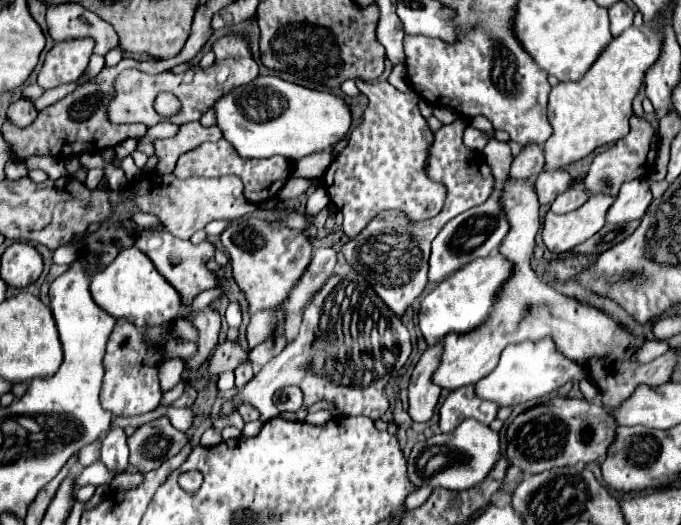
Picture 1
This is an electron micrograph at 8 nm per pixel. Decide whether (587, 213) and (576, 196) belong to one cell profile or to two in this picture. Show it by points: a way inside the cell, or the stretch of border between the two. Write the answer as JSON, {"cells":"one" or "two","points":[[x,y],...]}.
{"cells":"two","points":[[550,211],[554,214],[567,214],[572,212],[572,210],[580,208],[582,204],[585,204],[590,199],[591,195]]}

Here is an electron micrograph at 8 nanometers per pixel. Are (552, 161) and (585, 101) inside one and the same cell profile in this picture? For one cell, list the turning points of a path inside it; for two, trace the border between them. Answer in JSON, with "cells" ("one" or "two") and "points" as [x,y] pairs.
{"cells":"one","points":[[570,138],[587,119]]}

